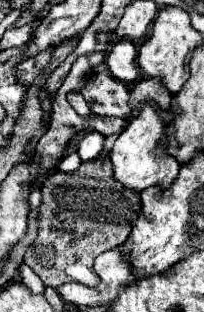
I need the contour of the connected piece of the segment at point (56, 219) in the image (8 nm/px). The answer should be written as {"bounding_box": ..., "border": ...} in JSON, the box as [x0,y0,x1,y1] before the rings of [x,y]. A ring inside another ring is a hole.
{"bounding_box":[23,156,141,286],"border":[[[107,156],[81,164],[73,174],[55,170],[43,180],[41,192],[43,204],[39,214],[39,236],[27,248],[23,262],[43,280],[45,286],[63,286],[63,278],[67,278],[67,282],[75,280],[95,286],[97,274],[93,272],[93,260],[127,240],[131,226],[141,212],[141,194],[127,190],[113,178],[111,160]],[[63,218],[73,224],[71,232],[63,232]]]}

